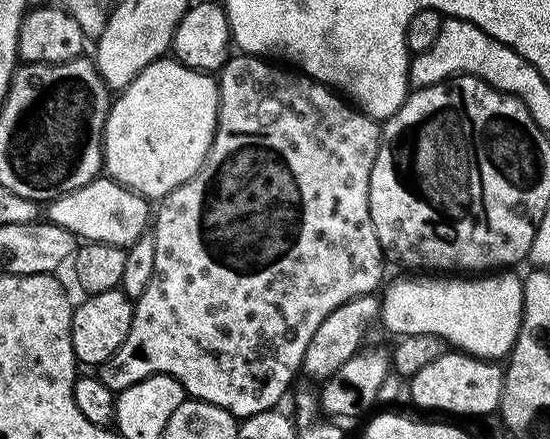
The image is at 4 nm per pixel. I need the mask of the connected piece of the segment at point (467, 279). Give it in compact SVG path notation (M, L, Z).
M493 272L488 276L405 276L401 283L391 283L389 287L384 287L385 294L380 295L381 308L379 311L380 325L385 325L387 329L394 330L394 335L404 336L406 334L434 334L442 338L450 347L456 348L462 354L474 354L477 358L487 358L490 360L501 360L512 350L519 324L521 323L521 313L523 312L523 288L522 279L516 278L513 272Z

